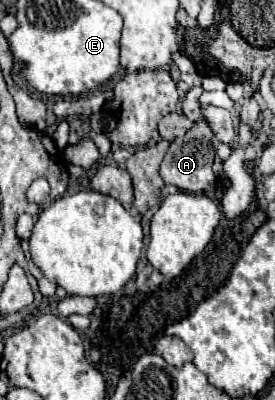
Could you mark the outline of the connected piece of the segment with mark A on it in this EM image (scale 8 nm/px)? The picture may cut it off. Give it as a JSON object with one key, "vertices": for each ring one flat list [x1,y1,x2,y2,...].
{"vertices":[[201,119,199,123,195,123,195,127,185,133,185,137,181,139,183,145,171,145,163,163,161,163,161,177,167,185,175,185,181,191,193,191,193,193,201,193,201,191,209,191,215,187,215,175,211,171,213,165,213,157,215,157,215,147,213,147,213,133,209,129,209,125]]}

